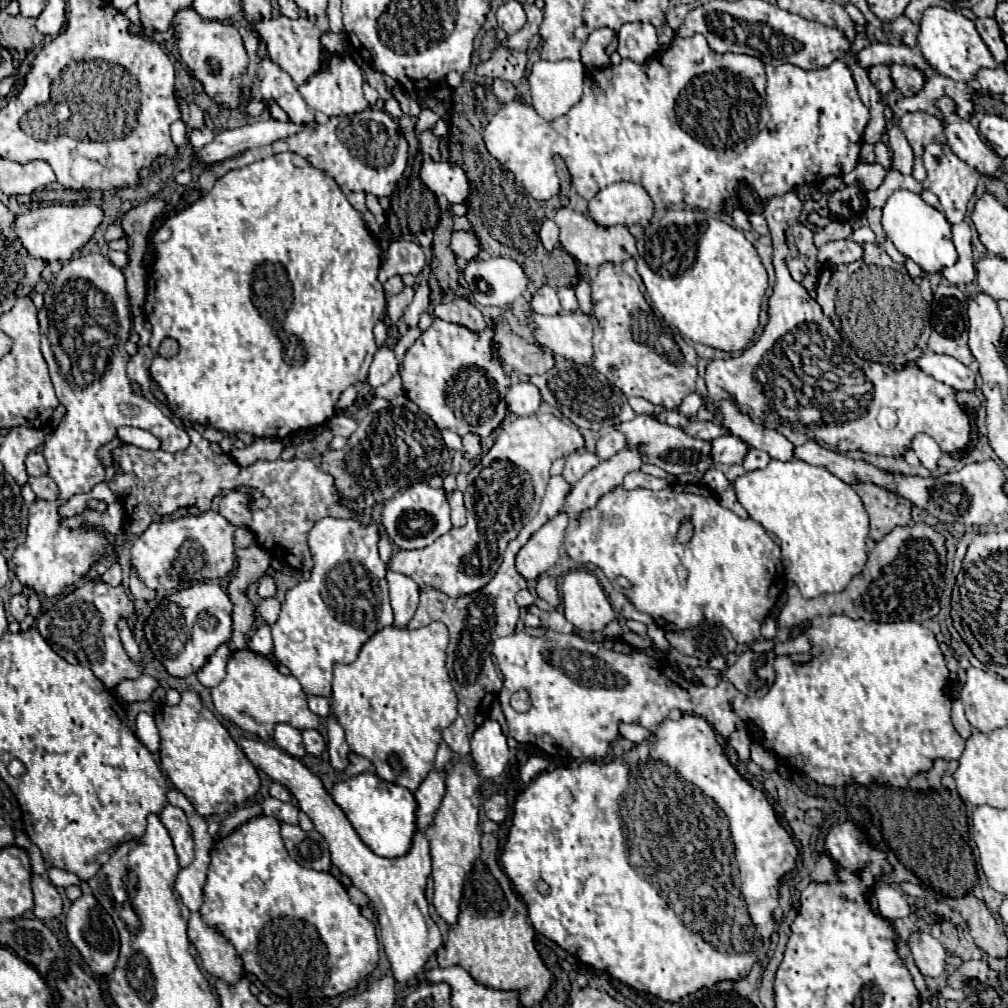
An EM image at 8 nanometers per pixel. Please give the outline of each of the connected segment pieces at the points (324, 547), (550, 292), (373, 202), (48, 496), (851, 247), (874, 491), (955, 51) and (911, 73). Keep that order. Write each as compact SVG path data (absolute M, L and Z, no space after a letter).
M356 512L354 518L322 518L314 524L308 534L308 546L312 552L314 568L312 576L306 582L296 584L286 592L286 600L282 604L280 618L272 626L274 638L274 654L276 658L290 668L292 676L298 678L306 694L330 696L332 694L332 668L334 662L354 662L362 644L380 628L390 626L394 622L394 614L388 598L386 570L388 566L378 556L378 524L366 512Z
M542 286L536 290L536 294L530 300L530 306L534 312L538 314L546 314L546 316L554 316L560 312L560 302L556 296L556 290L550 286Z
M368 194L368 196L366 196L366 206L368 206L368 210L376 216L376 222L382 226L382 224L386 222L386 216L384 216L384 210L382 210L382 206L378 204L378 198L376 198L374 194Z
M46 474L46 476L38 476L38 478L30 478L30 488L36 492L36 496L40 500L58 500L58 486L56 482Z
M836 240L828 242L822 248L818 248L818 262L830 262L830 264L850 264L858 258L862 258L862 246L852 240Z
M874 484L856 486L856 494L862 498L864 508L870 516L870 538L878 542L896 526L906 526L910 522L912 504L898 498L894 492L878 488Z
M926 8L922 22L920 22L920 34L918 34L918 46L922 48L924 58L934 66L940 74L958 80L958 82L970 82L980 68L996 68L996 60L992 58L988 46L980 38L976 26L972 20L964 18L956 10L946 8Z
M892 64L890 72L892 72L890 76L892 76L894 88L904 96L914 96L924 86L924 74L918 74L918 70L914 70L910 66Z

